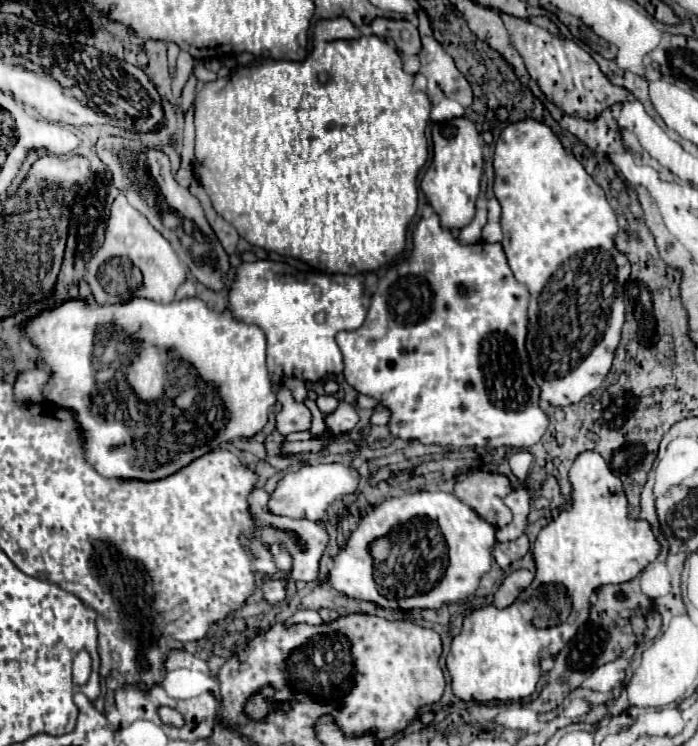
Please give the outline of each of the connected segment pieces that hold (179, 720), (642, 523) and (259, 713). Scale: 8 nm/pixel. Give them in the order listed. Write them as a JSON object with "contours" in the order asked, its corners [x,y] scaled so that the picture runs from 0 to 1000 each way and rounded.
{"contours":[[[[228,946],[228,962],[234,965],[234,971],[239,973],[248,973],[248,976],[259,976],[265,973],[265,962],[259,954],[254,954],[251,949],[242,949],[242,946]]],[[[835,606],[824,614],[815,630],[815,646],[821,676],[772,713],[761,737],[769,759],[766,783],[746,796],[749,804],[755,804],[764,788],[807,783],[818,799],[821,823],[830,826],[831,839],[844,828],[847,794],[858,786],[890,783],[915,772],[918,764],[944,745],[947,729],[927,697],[901,694],[893,649],[855,606]]],[[[380,920],[371,930],[365,930],[365,933],[354,941],[351,954],[354,954],[362,965],[374,965],[374,962],[385,954],[385,949],[388,949],[385,936],[388,936],[388,922],[383,922],[383,920]]]]}

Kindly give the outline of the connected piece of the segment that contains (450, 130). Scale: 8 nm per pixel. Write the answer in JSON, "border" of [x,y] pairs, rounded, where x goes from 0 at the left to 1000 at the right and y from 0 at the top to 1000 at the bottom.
{"border":[[[649,158],[617,169],[620,220],[609,229],[602,253],[615,265],[615,273],[635,295],[635,306],[663,306],[681,290],[681,268],[686,263],[692,236],[692,198],[686,177],[672,158]]]}

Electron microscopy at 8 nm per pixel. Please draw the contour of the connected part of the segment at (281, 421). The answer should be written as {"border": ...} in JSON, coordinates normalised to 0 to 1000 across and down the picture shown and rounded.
{"border":[[[403,520],[397,534],[405,542],[403,552],[397,555],[397,576],[403,582],[414,582],[414,579],[426,579],[426,576],[443,576],[443,571],[446,571],[443,547],[437,542],[426,539],[414,520]]]}

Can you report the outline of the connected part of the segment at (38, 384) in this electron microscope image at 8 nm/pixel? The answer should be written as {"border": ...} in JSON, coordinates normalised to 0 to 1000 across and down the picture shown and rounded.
{"border":[[[56,493],[27,501],[27,507],[21,509],[21,531],[24,531],[24,536],[27,539],[62,539],[59,520],[62,520],[62,515],[67,509],[70,509],[70,499],[56,496]]]}

